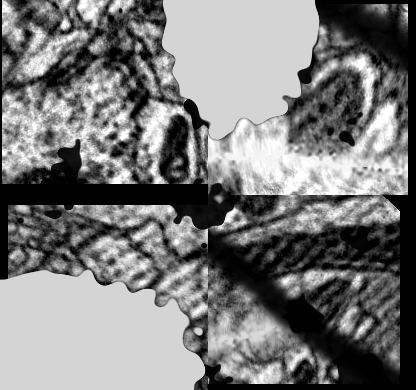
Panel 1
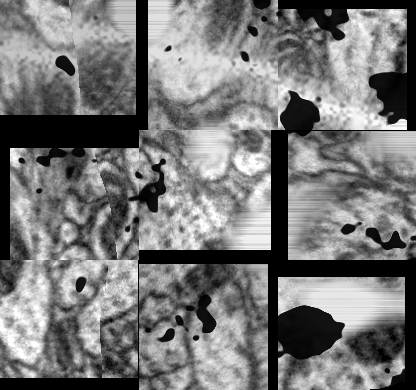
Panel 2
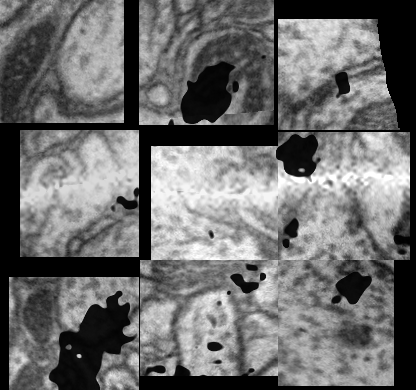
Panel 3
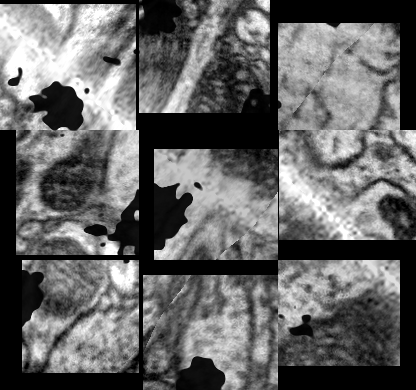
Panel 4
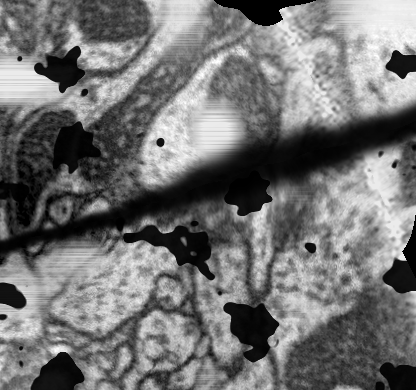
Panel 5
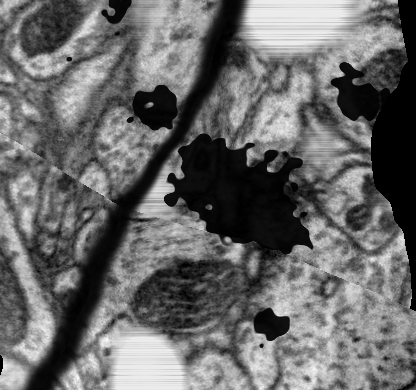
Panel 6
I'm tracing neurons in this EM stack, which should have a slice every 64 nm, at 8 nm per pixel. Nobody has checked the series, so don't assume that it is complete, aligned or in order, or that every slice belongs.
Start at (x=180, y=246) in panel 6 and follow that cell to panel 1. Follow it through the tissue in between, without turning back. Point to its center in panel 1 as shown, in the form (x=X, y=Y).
(x=303, y=194)

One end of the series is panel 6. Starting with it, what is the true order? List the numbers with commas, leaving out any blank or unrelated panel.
6, 3, 2, 1, 5, 4

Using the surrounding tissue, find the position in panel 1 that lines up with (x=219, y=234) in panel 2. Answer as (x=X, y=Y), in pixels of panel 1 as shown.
(x=14, y=39)

